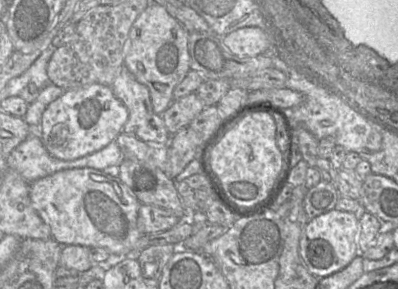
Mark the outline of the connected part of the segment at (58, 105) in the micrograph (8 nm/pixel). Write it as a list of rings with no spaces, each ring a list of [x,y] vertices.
[[[91,84],[84,87],[66,90],[59,98],[51,102],[42,114],[42,120],[38,130],[34,131],[38,131],[38,136],[42,140],[44,147],[46,148],[46,150],[49,152],[50,155],[52,155],[57,159],[70,161],[84,157],[96,151],[99,151],[105,146],[107,146],[110,142],[115,140],[116,137],[122,132],[123,126],[126,123],[127,119],[128,119],[128,110],[126,106],[119,99],[115,97],[111,86],[105,86],[101,84]]]

